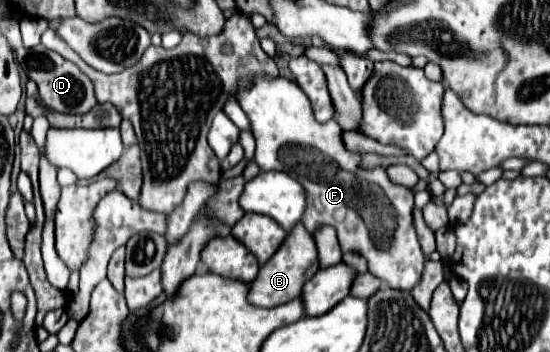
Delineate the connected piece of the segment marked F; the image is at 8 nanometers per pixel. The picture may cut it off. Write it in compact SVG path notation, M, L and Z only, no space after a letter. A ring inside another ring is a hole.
M241 78L239 82L239 104L251 120L253 136L257 142L255 162L261 170L283 170L291 174L307 194L307 206L301 216L303 226L315 234L323 226L333 226L343 252L359 252L369 262L369 272L375 274L381 282L389 284L395 290L411 290L423 272L423 252L417 242L413 226L413 190L395 184L389 180L385 168L377 166L371 170L361 168L361 154L349 152L341 138L341 126L335 120L317 122L313 116L311 100L297 86L297 82L287 78Z

